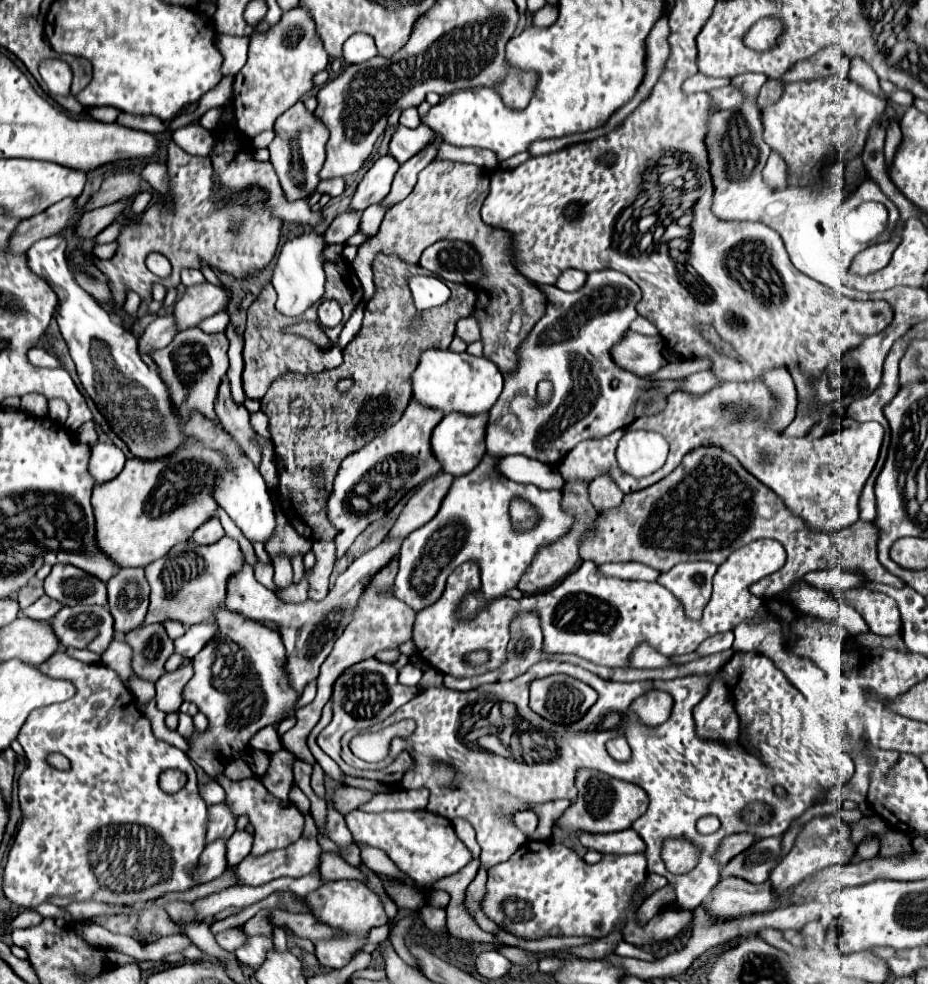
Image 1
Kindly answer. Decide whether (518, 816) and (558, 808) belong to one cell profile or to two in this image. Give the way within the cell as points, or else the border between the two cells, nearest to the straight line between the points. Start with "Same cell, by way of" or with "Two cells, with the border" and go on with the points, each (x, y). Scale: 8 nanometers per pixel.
Two cells, with the border (528, 810), (534, 811), (538, 817), (538, 827), (535, 833), (533, 833), (531, 840)

